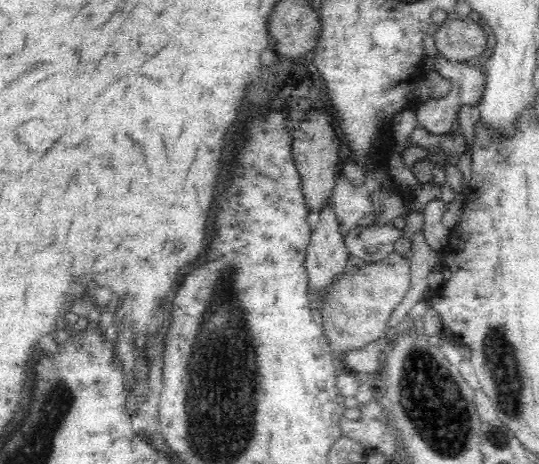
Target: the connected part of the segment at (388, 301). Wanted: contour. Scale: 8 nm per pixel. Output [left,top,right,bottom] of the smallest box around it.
[317,251,410,360]

